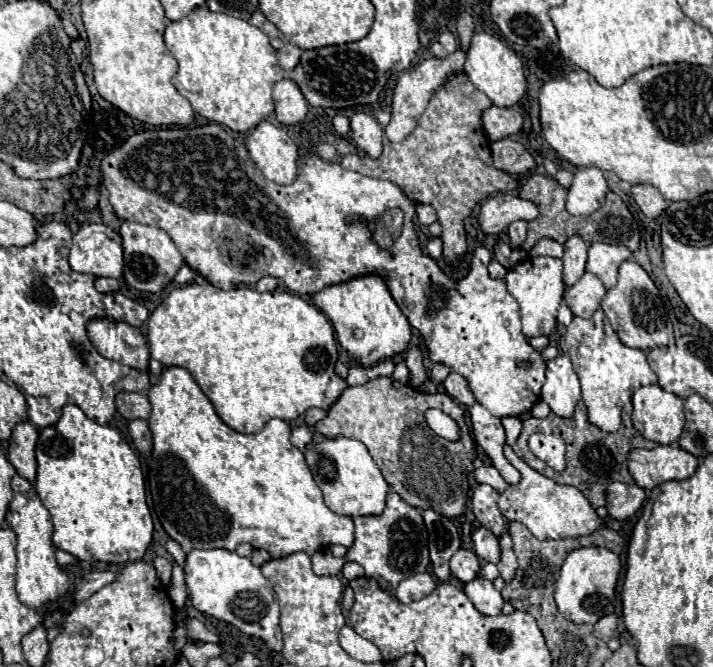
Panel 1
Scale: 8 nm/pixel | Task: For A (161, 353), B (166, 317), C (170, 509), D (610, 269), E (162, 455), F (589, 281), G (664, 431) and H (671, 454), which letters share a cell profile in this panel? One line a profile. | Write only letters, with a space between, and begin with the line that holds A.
A B
C E
D
F
G
H

